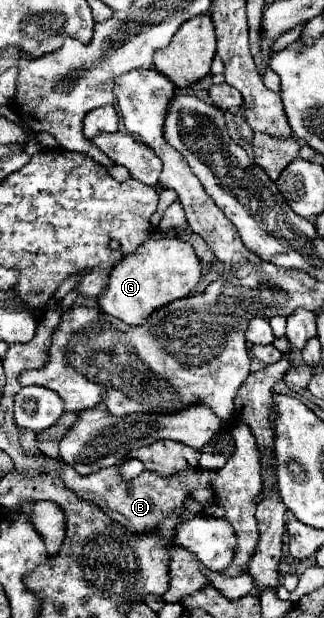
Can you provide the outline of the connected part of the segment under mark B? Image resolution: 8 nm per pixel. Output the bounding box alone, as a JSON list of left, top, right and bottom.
[61,422,261,576]

